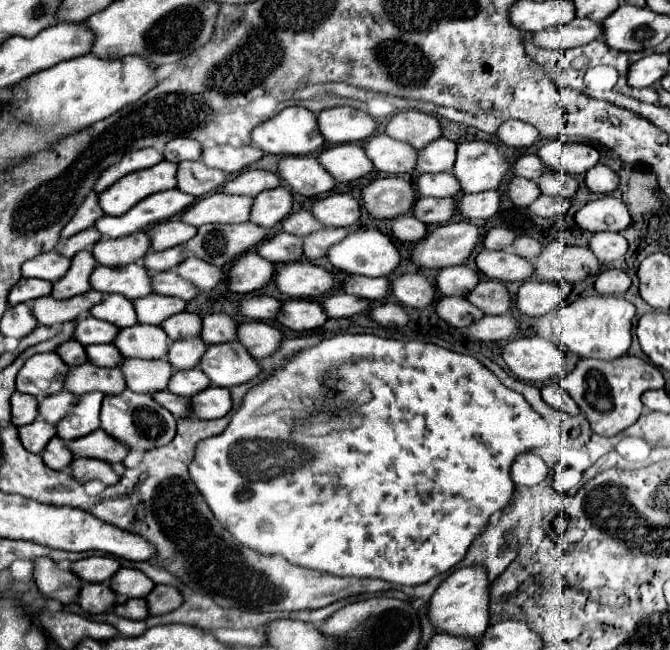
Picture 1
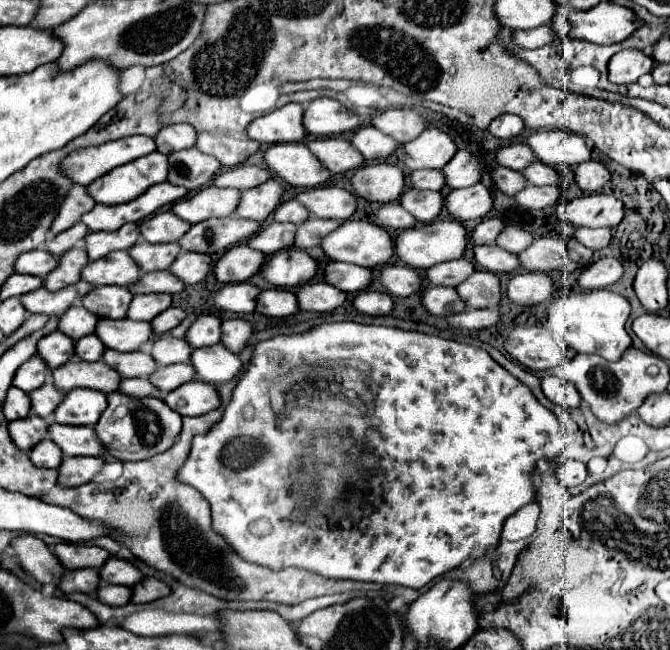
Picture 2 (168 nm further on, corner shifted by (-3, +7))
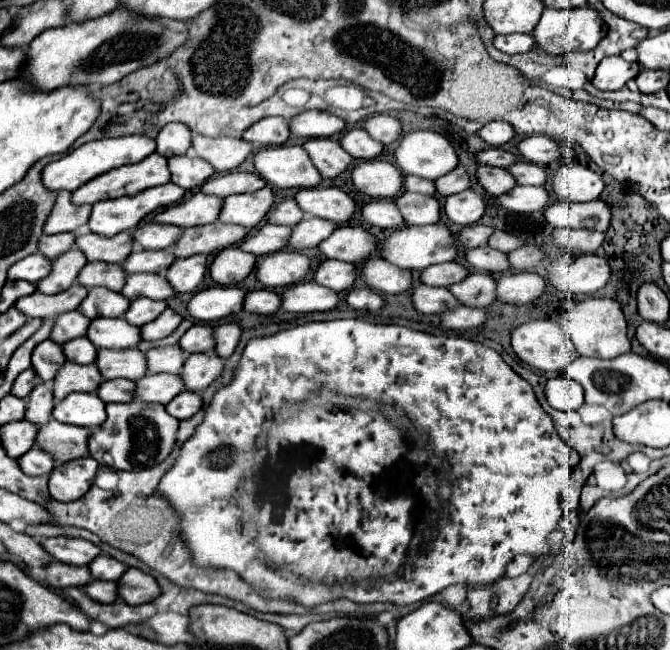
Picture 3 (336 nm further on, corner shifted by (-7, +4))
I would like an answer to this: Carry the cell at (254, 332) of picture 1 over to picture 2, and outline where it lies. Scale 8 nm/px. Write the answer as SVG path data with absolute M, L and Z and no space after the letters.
M244 319L222 321L222 345L232 353L240 353L252 337L252 325Z

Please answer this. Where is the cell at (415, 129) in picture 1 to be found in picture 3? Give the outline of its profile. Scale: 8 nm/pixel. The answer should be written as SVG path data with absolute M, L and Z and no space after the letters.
M376 114L370 116L364 124L364 130L378 142L382 144L392 144L402 136L402 124L398 118L388 116L388 114Z

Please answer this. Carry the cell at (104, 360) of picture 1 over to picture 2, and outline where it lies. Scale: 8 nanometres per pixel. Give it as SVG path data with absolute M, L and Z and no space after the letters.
M86 335L78 343L74 343L74 355L78 355L82 361L98 361L104 349L106 347L102 345L102 341L98 341L98 337L94 335Z

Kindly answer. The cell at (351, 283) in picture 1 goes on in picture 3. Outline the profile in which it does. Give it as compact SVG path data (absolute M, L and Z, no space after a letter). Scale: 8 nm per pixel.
M324 260L314 272L314 280L336 292L350 290L356 282L356 266L340 260Z

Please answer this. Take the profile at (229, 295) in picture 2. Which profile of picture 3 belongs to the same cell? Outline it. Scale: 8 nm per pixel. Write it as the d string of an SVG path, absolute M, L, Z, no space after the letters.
M214 286L208 290L200 290L188 302L188 312L198 322L214 322L240 312L246 298L244 294L246 294L244 288L232 288L232 286L226 288Z

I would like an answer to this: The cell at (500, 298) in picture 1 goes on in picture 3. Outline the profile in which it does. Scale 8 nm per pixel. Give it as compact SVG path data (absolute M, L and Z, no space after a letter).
M474 272L466 280L450 286L450 290L460 304L472 308L488 308L478 304L492 304L496 300L496 280L486 272Z

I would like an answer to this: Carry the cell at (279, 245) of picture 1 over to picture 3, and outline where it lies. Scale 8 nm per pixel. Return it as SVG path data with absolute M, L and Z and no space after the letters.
M264 224L254 236L248 236L240 248L244 252L256 254L256 256L266 256L270 252L284 250L290 240L290 226L278 226L278 224Z

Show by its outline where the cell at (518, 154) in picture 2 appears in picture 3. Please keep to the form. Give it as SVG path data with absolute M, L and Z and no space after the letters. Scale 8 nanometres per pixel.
M490 148L490 150L482 150L478 152L478 162L480 164L488 164L488 166L498 166L498 168L508 168L510 164L518 162L518 156L512 152L506 152L502 148Z

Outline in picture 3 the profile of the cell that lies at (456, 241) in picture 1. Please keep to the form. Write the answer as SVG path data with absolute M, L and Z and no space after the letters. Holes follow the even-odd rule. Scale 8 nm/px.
M432 224L432 226L402 226L398 228L382 246L382 256L384 260L396 264L398 268L406 270L424 270L432 264L440 262L452 262L456 260L458 246L452 236L452 232L444 224ZM410 262L410 264L406 264Z

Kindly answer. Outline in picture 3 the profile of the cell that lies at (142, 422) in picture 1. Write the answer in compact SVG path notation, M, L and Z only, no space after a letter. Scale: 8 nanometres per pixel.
M132 400L128 404L106 404L106 412L106 422L92 430L88 438L90 456L102 466L110 466L114 470L152 468L154 464L164 462L176 446L176 432L180 422L170 416L162 404Z

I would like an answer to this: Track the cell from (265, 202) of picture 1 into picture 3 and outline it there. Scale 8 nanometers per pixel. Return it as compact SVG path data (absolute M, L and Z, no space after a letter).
M264 186L262 190L258 190L254 194L228 196L228 198L224 198L220 222L254 228L268 214L272 204L274 204L274 194L272 194L270 186Z

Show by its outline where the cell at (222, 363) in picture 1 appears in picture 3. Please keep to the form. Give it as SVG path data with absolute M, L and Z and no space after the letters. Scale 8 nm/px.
M214 352L204 354L190 354L182 368L184 386L190 392L202 392L214 380L218 380L224 372L224 360Z

